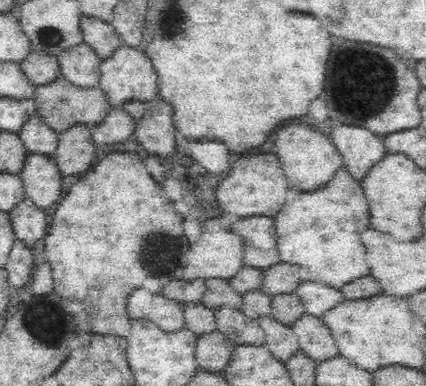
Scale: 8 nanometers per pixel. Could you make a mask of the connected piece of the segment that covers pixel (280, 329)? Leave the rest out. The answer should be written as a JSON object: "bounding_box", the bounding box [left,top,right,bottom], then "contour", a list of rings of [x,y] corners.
{"bounding_box":[255,314,299,362],"contour":[[[270,314],[255,319],[265,335],[264,345],[273,358],[285,362],[289,356],[299,352],[299,343],[289,326],[280,324]]]}

